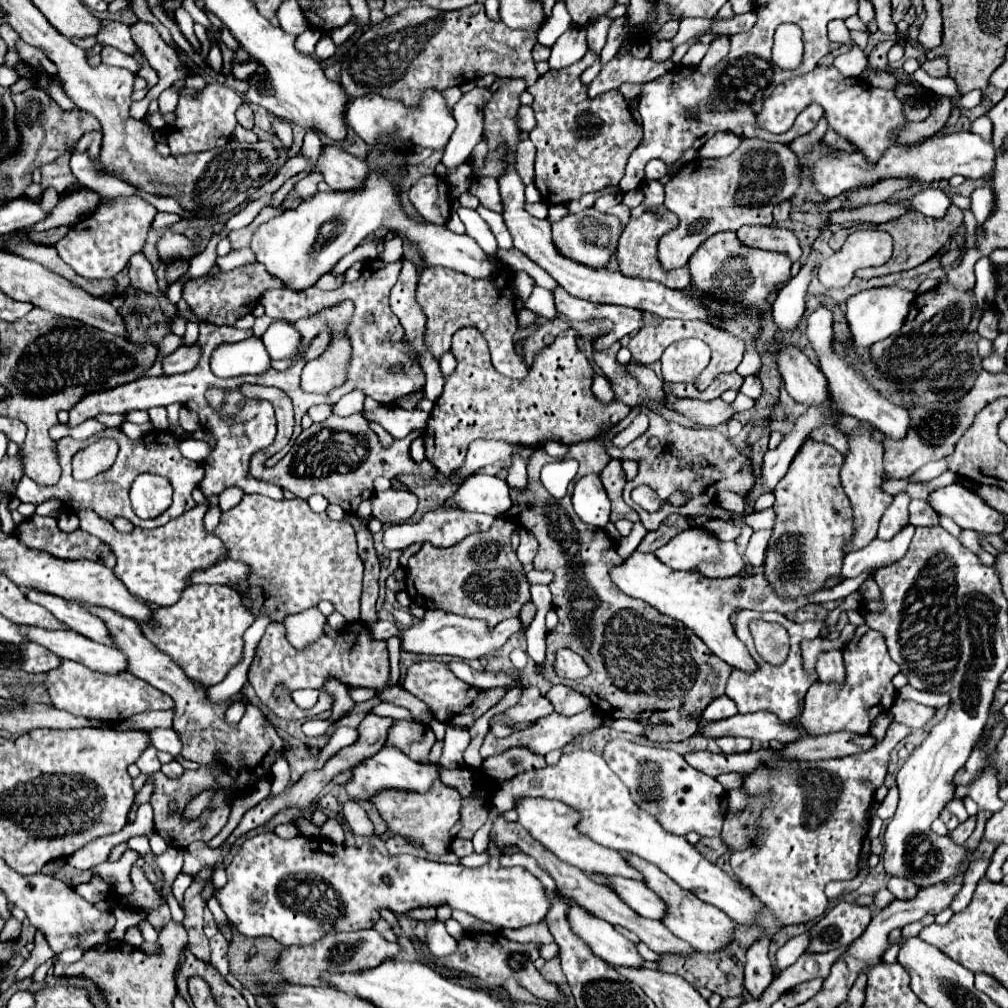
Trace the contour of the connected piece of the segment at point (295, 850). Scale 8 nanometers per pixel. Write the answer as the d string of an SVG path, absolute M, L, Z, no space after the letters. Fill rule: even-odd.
M260 833L248 839L226 867L228 883L216 891L216 899L224 909L234 931L244 937L272 937L280 945L304 945L304 943L314 943L328 933L374 927L374 923L380 919L378 907L386 907L394 913L406 913L416 907L428 907L428 905L432 907L448 905L450 909L466 911L480 921L492 921L494 925L500 927L518 929L524 925L534 925L544 921L544 917L552 907L552 901L546 895L542 883L532 873L528 873L522 867L508 869L498 863L500 849L494 842L488 847L490 861L476 869L468 869L462 865L434 863L414 855L384 857L370 843L362 847L350 847L342 843L342 845L330 845L330 849L334 849L334 855L326 853L324 847L320 845L318 849L314 849L312 841L302 835L294 839L280 839L274 833Z

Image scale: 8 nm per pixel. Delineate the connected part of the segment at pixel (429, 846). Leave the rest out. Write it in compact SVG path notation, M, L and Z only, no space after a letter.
M442 781L432 783L426 793L412 791L382 791L372 797L378 813L388 823L386 835L400 835L404 839L420 841L428 853L444 855L448 851L448 837L454 825L460 821L460 793L454 787L444 785Z

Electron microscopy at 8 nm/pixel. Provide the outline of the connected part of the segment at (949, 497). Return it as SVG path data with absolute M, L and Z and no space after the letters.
M960 483L946 485L928 497L928 503L936 513L950 517L960 529L972 529L976 533L1000 535L1006 527L1004 517L990 509L974 491Z

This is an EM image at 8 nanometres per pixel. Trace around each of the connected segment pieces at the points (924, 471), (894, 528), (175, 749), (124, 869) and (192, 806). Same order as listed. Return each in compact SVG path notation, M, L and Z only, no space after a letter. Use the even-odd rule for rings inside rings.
M945 459L930 462L918 469L908 480L914 482L915 480L934 479L947 471L947 463Z
M904 491L894 497L890 509L886 509L886 513L880 519L880 527L878 527L878 535L876 535L878 539L884 539L884 541L892 539L900 531L900 527L904 523L908 523L908 505L910 505L910 501L912 499Z
M157 728L149 731L151 743L158 751L170 753L172 757L180 755L182 743L173 728Z
M126 849L124 855L110 863L110 861L104 861L96 867L92 867L92 875L100 875L108 885L110 889L114 889L118 895L130 895L132 893L132 881L130 881L130 869L132 865L138 861L138 853L132 851L132 849Z
M208 789L208 791L200 793L198 797L194 797L194 799L188 803L188 807L186 807L186 811L184 811L184 817L186 817L186 819L198 819L198 817L202 815L204 807L210 803L212 795L214 795L214 789Z

